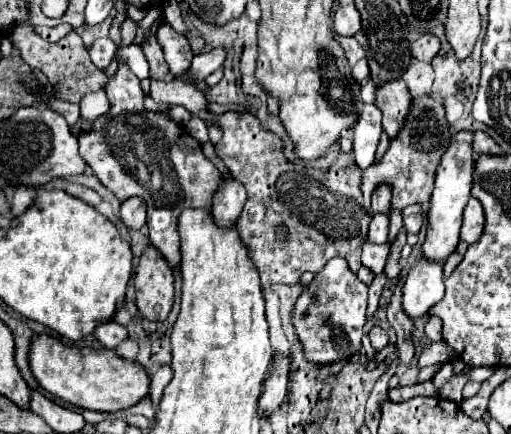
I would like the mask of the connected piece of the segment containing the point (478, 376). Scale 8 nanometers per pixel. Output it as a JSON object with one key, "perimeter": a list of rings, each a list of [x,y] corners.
{"perimeter":[[[466,366],[460,374],[468,374],[468,380],[472,382],[484,382],[486,378],[490,378],[494,372],[492,366]]]}

